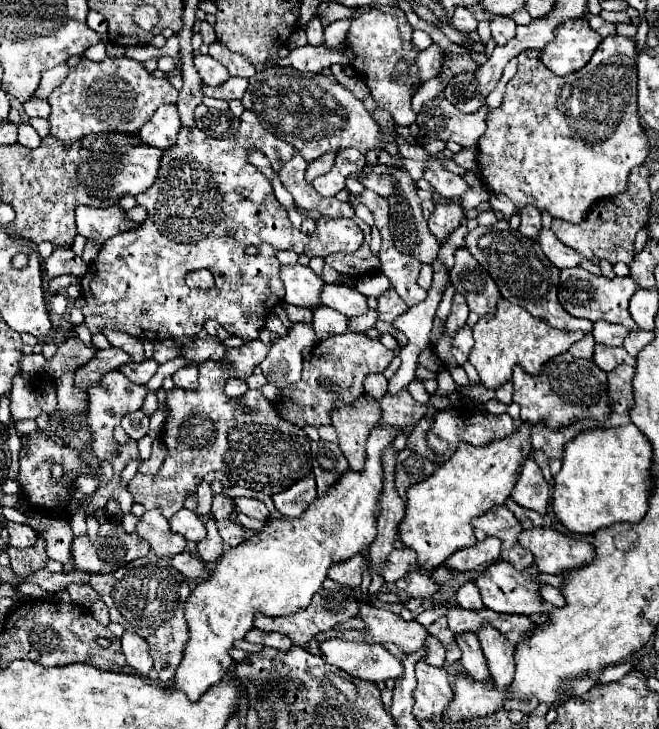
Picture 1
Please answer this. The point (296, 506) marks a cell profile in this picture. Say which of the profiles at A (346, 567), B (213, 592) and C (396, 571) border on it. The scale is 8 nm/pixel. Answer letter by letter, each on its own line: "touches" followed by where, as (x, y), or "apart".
A: apart
B: touches (303, 511)
C: apart

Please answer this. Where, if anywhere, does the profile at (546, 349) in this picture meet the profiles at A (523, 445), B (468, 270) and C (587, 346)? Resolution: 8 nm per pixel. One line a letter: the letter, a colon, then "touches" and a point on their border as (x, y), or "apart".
A: apart
B: touches (496, 310)
C: touches (574, 342)

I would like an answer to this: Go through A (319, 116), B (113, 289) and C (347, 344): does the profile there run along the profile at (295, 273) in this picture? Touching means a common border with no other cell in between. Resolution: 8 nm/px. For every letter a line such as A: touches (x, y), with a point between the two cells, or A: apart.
A: apart
B: touches (281, 282)
C: apart

